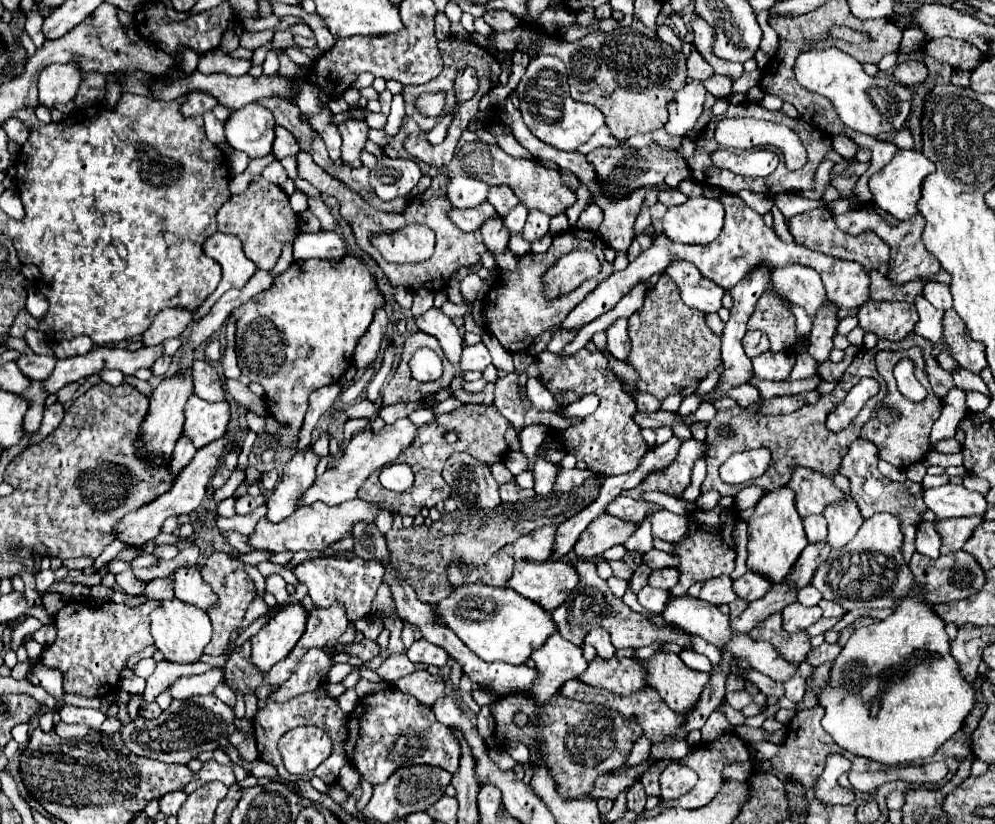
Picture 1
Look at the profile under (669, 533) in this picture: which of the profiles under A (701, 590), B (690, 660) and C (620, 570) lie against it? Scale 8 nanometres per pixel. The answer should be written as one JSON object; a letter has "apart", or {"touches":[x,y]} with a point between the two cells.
{"A":"apart","B":"apart","C":"apart"}

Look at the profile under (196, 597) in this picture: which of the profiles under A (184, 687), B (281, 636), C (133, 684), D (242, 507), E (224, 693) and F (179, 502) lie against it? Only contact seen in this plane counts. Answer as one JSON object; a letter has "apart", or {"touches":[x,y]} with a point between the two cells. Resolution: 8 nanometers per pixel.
{"A":"apart","B":"apart","C":"apart","D":"apart","E":"apart","F":"apart"}

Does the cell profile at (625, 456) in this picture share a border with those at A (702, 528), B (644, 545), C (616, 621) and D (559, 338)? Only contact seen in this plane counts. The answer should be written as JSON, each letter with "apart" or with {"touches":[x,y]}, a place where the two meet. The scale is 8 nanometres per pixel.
{"A":"apart","B":"apart","C":"apart","D":{"touches":[553,351]}}

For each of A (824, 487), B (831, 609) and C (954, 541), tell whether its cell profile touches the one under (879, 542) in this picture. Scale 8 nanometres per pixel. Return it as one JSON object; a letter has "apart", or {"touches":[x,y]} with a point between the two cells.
{"A":"apart","B":{"touches":[837,603]},"C":"apart"}

